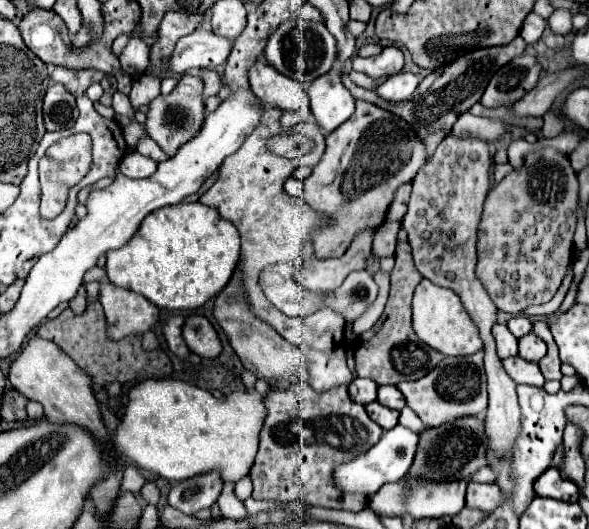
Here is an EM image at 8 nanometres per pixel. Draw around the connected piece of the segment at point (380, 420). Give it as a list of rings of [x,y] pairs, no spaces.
[[[371,402],[371,404],[367,404],[365,408],[367,408],[369,416],[371,416],[381,428],[385,428],[385,430],[393,428],[393,426],[397,424],[397,420],[399,420],[399,412],[397,412],[397,410],[391,410],[391,408],[387,408],[387,406],[381,406],[379,402]]]

